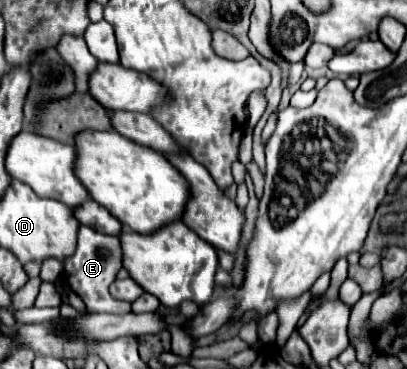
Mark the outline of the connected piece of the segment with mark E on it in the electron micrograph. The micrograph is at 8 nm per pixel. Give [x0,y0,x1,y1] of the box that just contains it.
[64,226,130,314]

